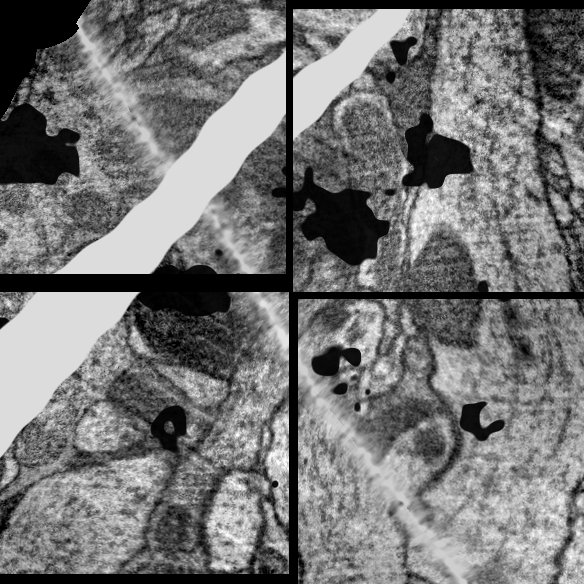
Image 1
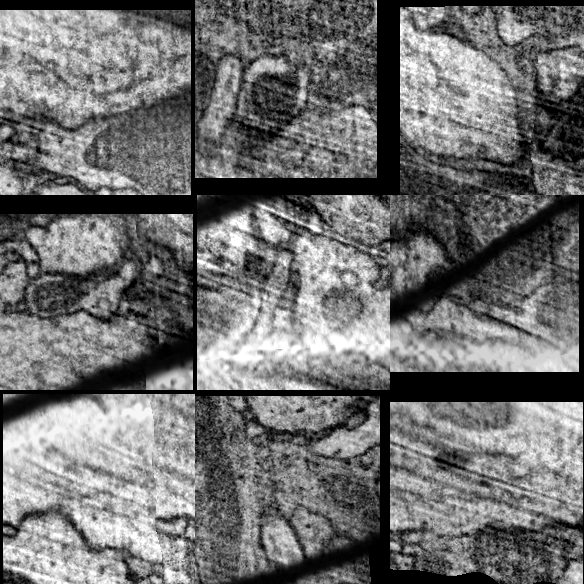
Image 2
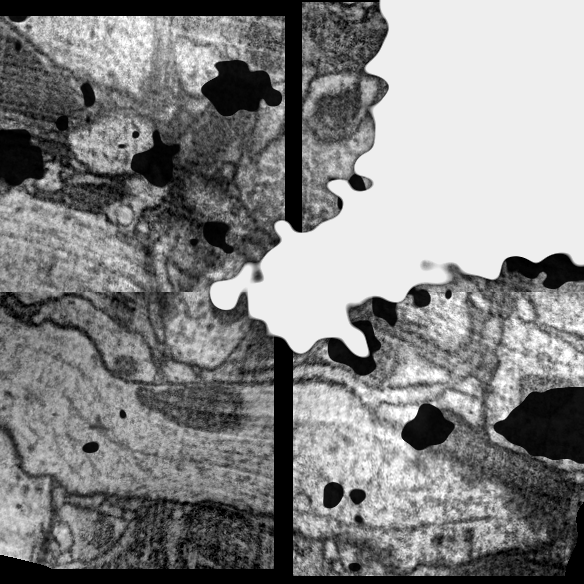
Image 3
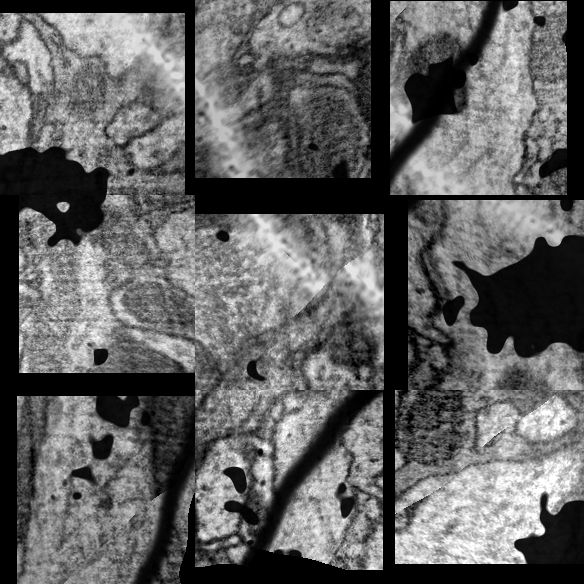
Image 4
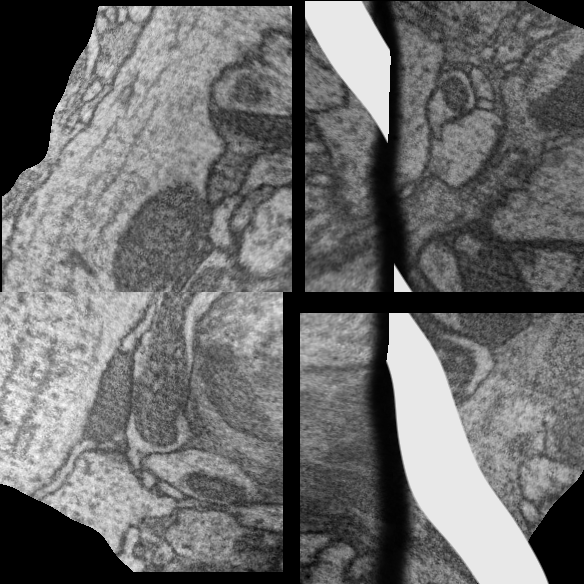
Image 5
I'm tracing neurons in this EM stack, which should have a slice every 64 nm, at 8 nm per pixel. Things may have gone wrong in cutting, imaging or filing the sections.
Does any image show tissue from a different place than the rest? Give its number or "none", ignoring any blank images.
none

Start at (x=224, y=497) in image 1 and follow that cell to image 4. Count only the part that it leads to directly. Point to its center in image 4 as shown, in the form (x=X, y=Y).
(x=221, y=485)

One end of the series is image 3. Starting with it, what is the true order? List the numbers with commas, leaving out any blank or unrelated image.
3, 2, 4, 1, 5

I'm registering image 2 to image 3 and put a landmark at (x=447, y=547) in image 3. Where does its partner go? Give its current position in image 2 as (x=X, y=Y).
(x=113, y=92)

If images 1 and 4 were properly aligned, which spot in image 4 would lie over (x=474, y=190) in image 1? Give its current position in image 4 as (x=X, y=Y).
(x=117, y=576)

